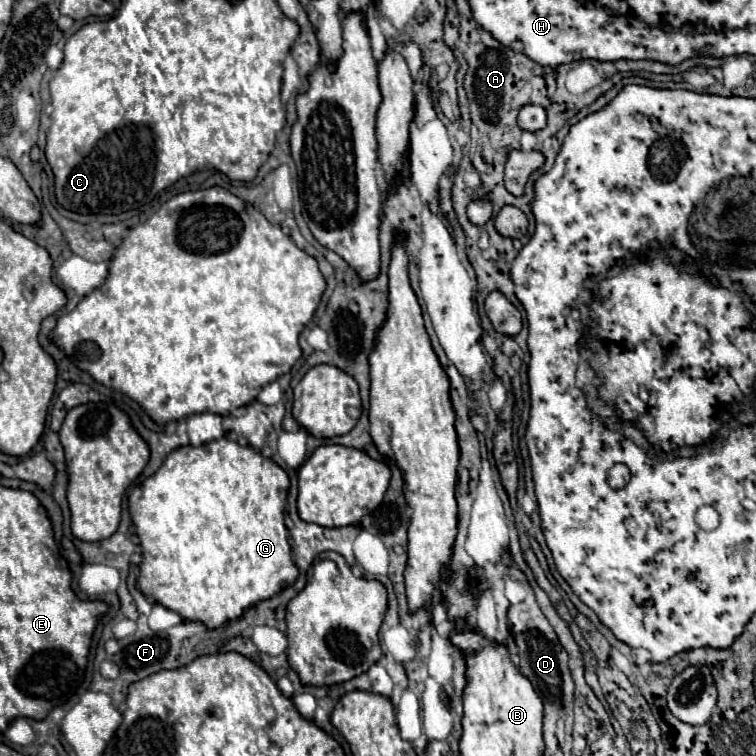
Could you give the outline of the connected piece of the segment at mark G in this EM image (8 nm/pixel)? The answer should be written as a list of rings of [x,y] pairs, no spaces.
[[[220,438],[210,444],[202,444],[198,448],[182,446],[182,448],[176,448],[174,452],[170,452],[166,456],[166,460],[162,462],[162,466],[156,470],[156,474],[146,478],[142,484],[134,486],[128,496],[130,516],[132,516],[136,536],[140,538],[140,548],[142,548],[140,576],[136,582],[138,590],[144,596],[150,596],[156,604],[162,604],[164,608],[180,614],[186,622],[202,622],[202,624],[206,624],[206,628],[220,628],[222,624],[240,618],[256,602],[268,600],[268,598],[276,596],[278,592],[282,592],[286,586],[294,584],[298,578],[298,568],[292,562],[290,536],[288,536],[288,528],[284,526],[284,504],[286,504],[288,486],[290,486],[288,474],[278,464],[274,464],[270,458],[264,458],[260,452],[252,450],[250,446],[240,446],[238,442],[232,442],[228,438]]]

